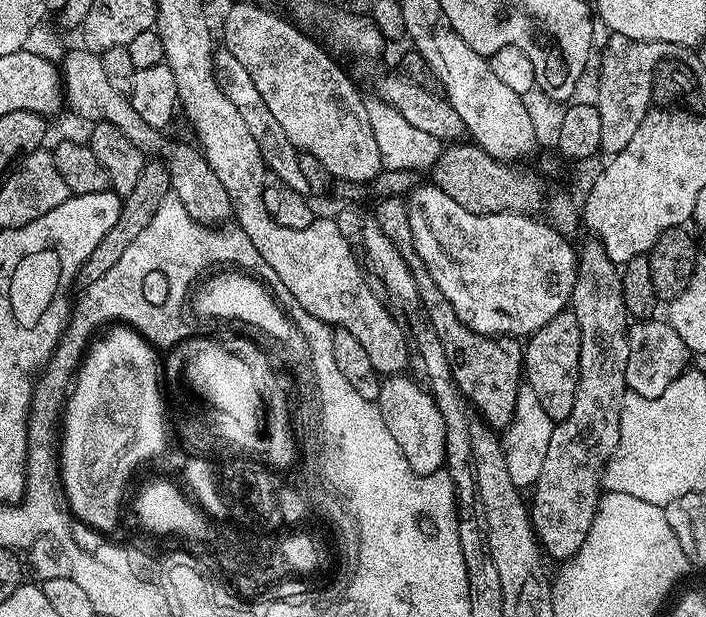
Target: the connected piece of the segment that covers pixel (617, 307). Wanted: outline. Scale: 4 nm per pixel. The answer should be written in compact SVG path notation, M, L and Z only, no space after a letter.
M588 239L592 240L586 241L578 248L578 275L570 301L570 310L577 315L578 327L581 330L581 350L578 354L573 409L566 419L553 427L542 474L538 474L538 482L530 492L533 530L541 549L549 557L552 555L556 562L572 559L572 555L582 546L586 534L590 532L596 507L600 504L602 495L604 467L608 465L609 458L620 445L620 403L628 386L626 362L630 358L628 345L630 317L622 298L621 269L606 254L599 239Z

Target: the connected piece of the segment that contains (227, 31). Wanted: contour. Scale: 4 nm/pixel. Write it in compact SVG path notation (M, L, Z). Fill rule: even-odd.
M236 4L224 16L224 40L223 47L234 54L242 62L242 66L246 66L247 73L254 80L254 85L258 86L258 91L262 94L263 101L266 102L267 109L274 114L275 120L286 130L286 135L290 138L290 142L294 144L300 152L309 152L314 154L314 158L318 158L318 162L322 162L322 166L326 166L326 170L332 177L340 177L342 179L350 179L354 182L369 182L381 172L382 165L380 163L380 155L378 154L378 141L374 138L374 130L370 130L370 114L365 97L360 97L360 92L356 89L356 84L308 37L307 31L301 30L291 19L283 20L280 16L275 16L272 12L267 12L264 8L259 8L256 4Z

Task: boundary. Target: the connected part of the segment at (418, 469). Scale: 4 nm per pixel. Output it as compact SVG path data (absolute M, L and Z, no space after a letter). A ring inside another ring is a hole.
M408 374L387 377L383 381L384 389L381 390L379 399L392 400L392 405L386 408L390 434L394 442L398 442L398 450L402 450L410 470L414 470L414 474L425 476L444 468L446 430L442 426L442 414L438 414L438 406L432 393L419 379L417 380L411 380Z

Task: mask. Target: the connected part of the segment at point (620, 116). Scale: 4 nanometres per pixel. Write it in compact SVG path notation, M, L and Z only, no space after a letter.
M617 32L607 38L604 53L600 56L600 85L596 88L594 103L598 118L602 118L600 152L615 154L626 150L630 138L634 138L638 126L642 124L642 118L653 107L652 75L660 60L665 59L666 48L658 42L642 42Z

